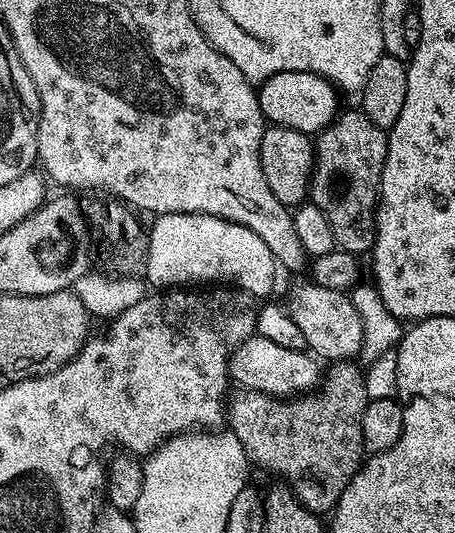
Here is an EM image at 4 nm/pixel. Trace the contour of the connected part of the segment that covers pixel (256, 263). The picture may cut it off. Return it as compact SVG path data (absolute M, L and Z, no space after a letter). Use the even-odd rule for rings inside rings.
M162 213L154 221L147 229L149 246L143 266L144 280L150 286L193 287L196 281L228 283L244 289L254 299L272 291L279 266L255 231L202 213Z

